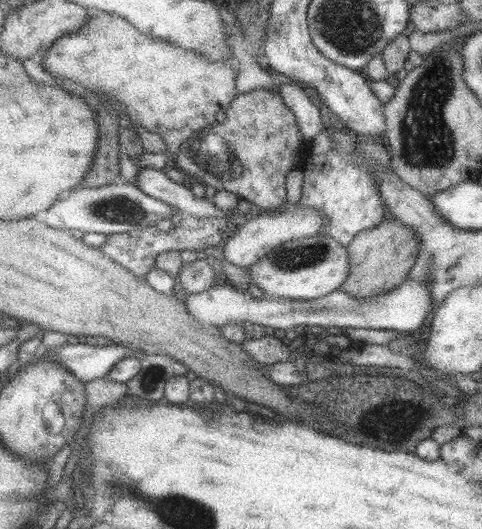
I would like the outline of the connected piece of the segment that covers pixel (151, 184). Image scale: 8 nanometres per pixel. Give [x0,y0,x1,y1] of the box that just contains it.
[135,168,228,222]

